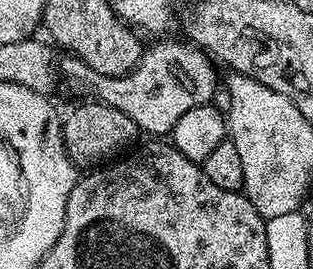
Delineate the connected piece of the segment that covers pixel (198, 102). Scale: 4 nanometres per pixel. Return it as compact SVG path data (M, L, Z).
M158 39L154 46L143 48L142 58L136 63L136 67L132 72L126 73L123 77L102 77L98 73L92 72L81 59L66 59L70 61L61 62L60 69L67 73L70 77L75 77L84 88L87 94L93 95L99 101L107 101L112 107L116 107L116 111L124 111L124 115L128 115L128 119L132 119L132 123L138 125L139 130L146 135L168 135L174 129L176 119L180 119L180 115L192 111L192 107L200 107L213 102L214 93L220 88L218 81L218 73L215 62L207 57L197 45L182 41L162 41L166 39Z

